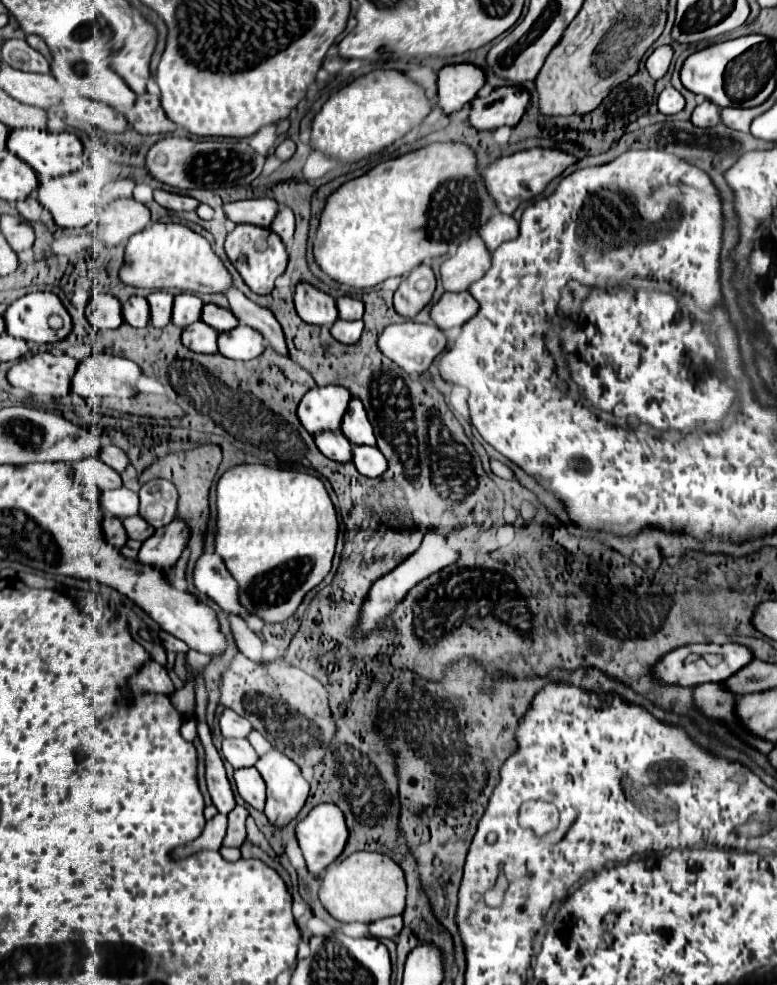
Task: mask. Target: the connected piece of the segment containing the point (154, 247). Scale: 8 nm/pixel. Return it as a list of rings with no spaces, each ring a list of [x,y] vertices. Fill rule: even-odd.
[[[155,222],[131,236],[125,248],[125,260],[119,278],[137,288],[179,288],[189,292],[223,292],[231,286],[231,276],[223,262],[211,250],[211,244],[183,224]]]

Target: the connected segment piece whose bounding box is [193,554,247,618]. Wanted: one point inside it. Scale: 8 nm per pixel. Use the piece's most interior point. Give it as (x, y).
(210, 576)

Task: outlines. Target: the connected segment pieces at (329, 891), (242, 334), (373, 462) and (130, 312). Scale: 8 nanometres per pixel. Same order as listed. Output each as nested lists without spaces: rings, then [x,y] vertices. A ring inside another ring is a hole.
[[[353,852],[345,860],[331,864],[323,872],[319,886],[323,908],[339,922],[373,922],[385,916],[401,914],[405,908],[405,876],[389,858],[377,852]]]
[[[237,326],[231,332],[219,334],[219,352],[231,360],[255,360],[265,350],[265,340],[259,330]]]
[[[353,446],[353,464],[359,474],[377,478],[387,470],[387,460],[377,446]]]
[[[133,296],[123,304],[123,318],[127,324],[131,324],[133,328],[145,328],[149,326],[151,320],[151,312],[149,312],[149,304],[145,298],[141,296]]]

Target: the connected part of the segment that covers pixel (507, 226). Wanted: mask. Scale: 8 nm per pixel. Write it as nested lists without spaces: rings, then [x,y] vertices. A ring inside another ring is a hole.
[[[495,214],[491,216],[491,220],[487,220],[487,224],[483,224],[483,228],[479,228],[479,236],[485,242],[487,250],[491,252],[503,242],[513,240],[517,234],[519,234],[519,224],[513,216],[507,214]]]

